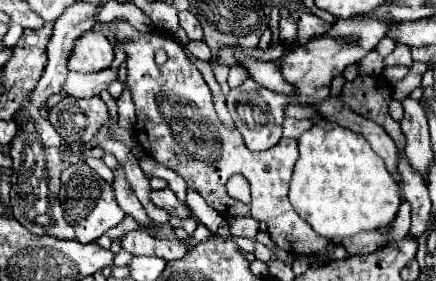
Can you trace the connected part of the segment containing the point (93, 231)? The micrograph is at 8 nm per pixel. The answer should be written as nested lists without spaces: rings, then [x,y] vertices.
[[[84,160],[72,162],[64,172],[62,172],[62,188],[60,188],[60,202],[64,208],[64,218],[66,222],[74,228],[76,240],[82,244],[96,242],[106,230],[114,228],[122,218],[122,210],[116,204],[114,190],[110,184],[106,184]]]

